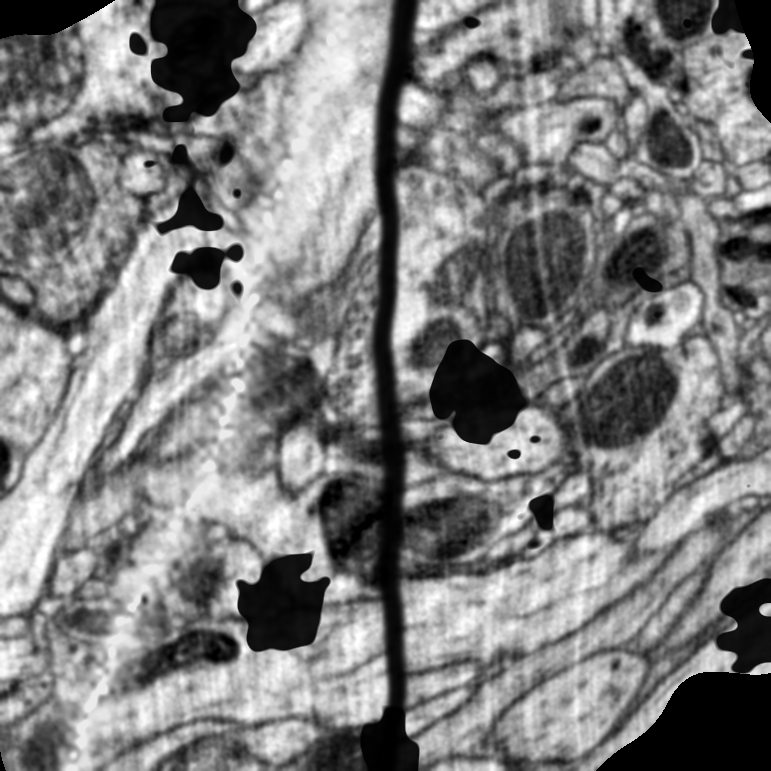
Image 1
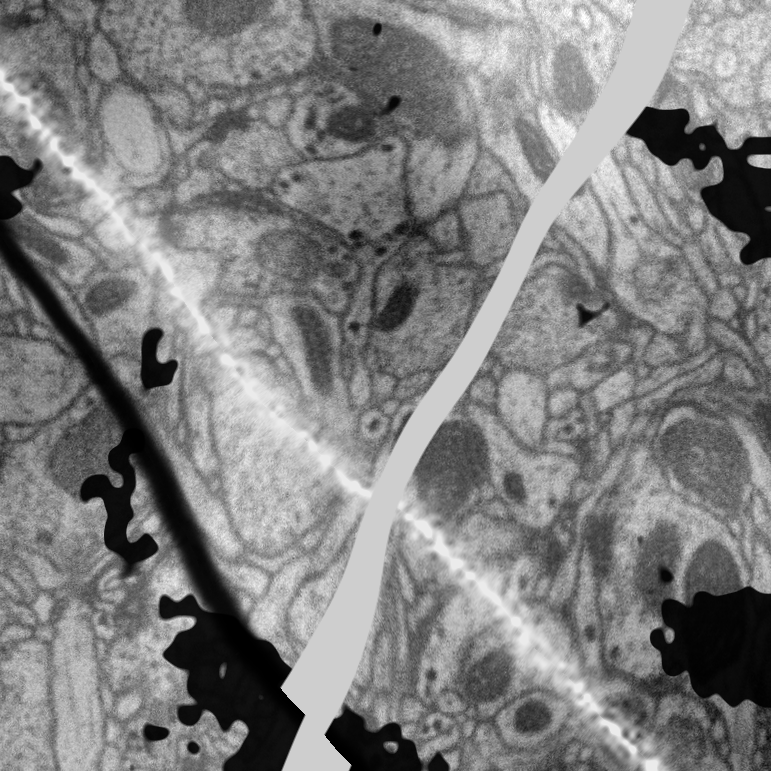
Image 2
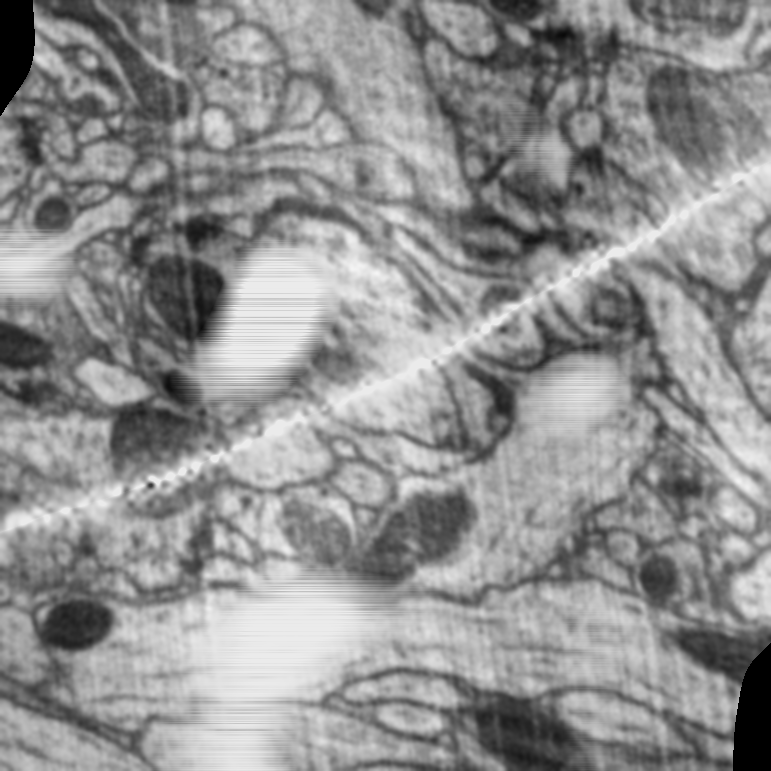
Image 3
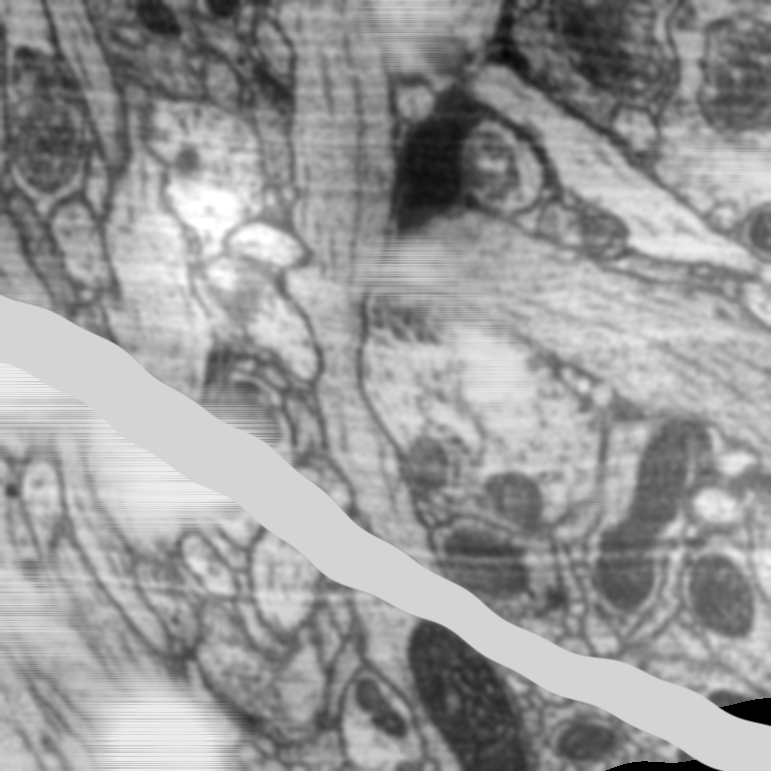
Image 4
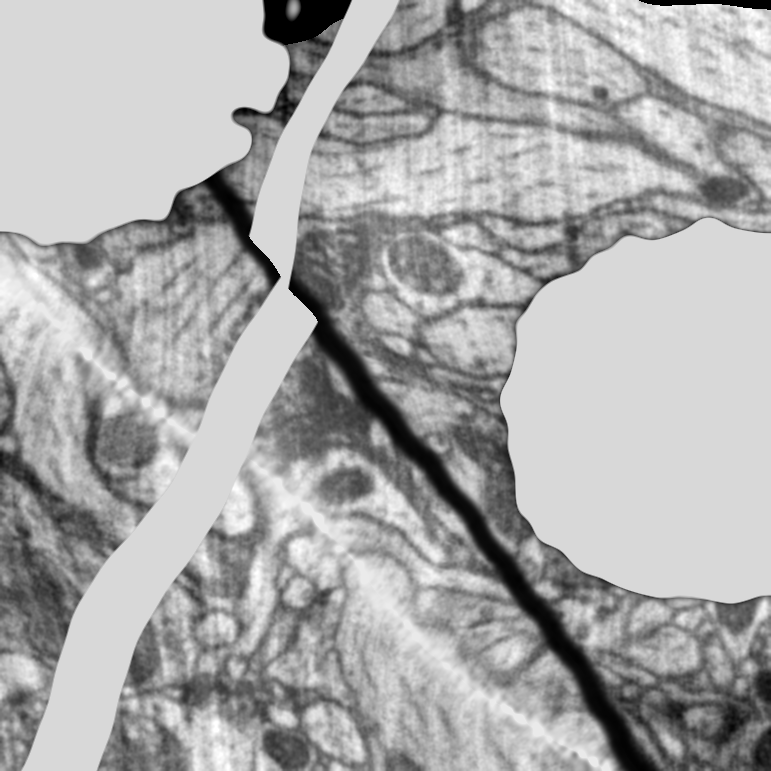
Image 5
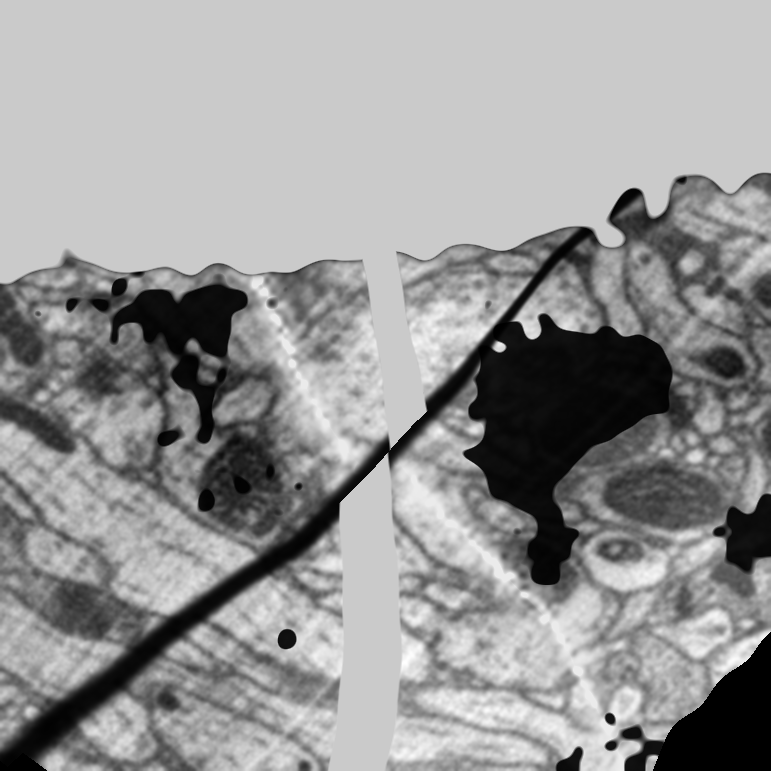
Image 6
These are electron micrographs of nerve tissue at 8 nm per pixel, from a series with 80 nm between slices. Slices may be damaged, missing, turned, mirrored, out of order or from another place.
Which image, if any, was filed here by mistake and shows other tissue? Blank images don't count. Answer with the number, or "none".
2

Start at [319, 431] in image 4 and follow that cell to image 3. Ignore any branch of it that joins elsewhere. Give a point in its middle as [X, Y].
[365, 483]

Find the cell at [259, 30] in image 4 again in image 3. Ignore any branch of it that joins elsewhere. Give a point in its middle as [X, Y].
[736, 512]

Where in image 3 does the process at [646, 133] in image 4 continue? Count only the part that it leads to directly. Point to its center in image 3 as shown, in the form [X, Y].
[585, 129]

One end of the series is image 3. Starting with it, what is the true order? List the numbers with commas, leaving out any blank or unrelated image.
3, 5, 1, 6, 4

